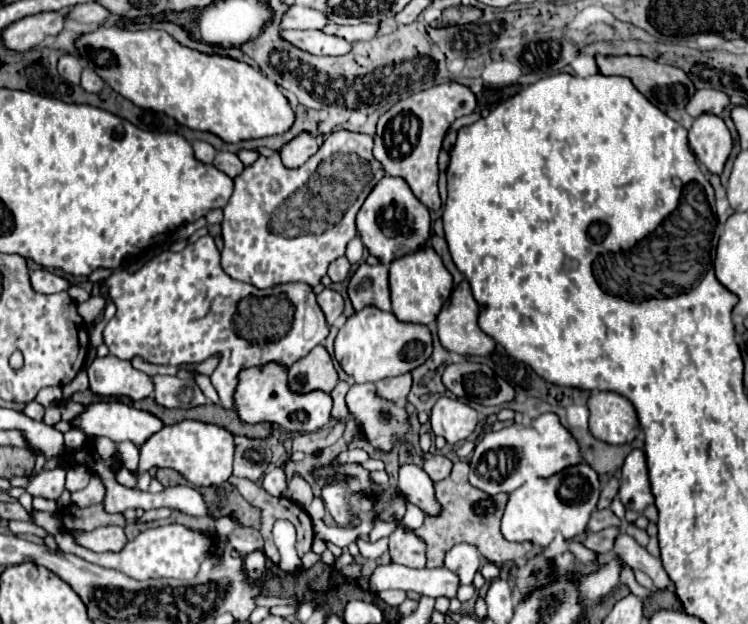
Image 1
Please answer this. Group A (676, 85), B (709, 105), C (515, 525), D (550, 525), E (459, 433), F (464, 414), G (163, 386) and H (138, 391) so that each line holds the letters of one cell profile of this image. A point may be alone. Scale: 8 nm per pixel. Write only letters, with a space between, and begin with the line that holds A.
A
B
C D
E F
G
H

